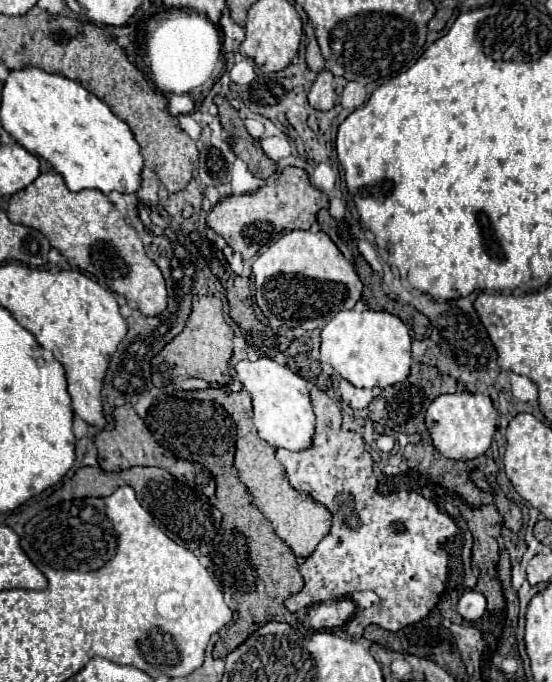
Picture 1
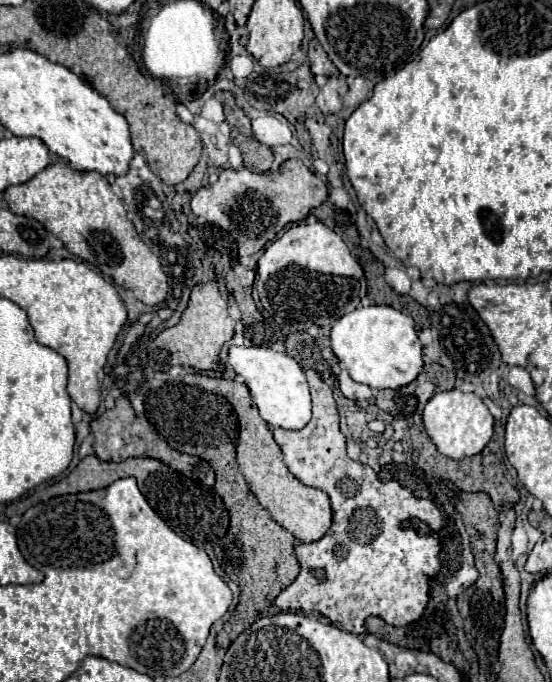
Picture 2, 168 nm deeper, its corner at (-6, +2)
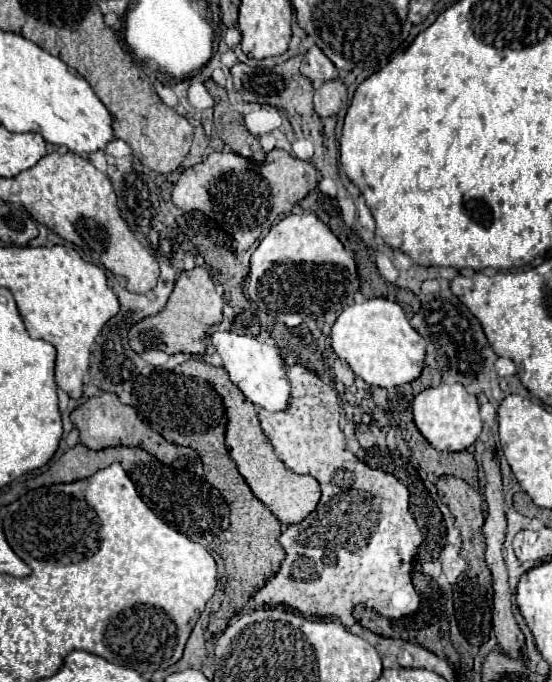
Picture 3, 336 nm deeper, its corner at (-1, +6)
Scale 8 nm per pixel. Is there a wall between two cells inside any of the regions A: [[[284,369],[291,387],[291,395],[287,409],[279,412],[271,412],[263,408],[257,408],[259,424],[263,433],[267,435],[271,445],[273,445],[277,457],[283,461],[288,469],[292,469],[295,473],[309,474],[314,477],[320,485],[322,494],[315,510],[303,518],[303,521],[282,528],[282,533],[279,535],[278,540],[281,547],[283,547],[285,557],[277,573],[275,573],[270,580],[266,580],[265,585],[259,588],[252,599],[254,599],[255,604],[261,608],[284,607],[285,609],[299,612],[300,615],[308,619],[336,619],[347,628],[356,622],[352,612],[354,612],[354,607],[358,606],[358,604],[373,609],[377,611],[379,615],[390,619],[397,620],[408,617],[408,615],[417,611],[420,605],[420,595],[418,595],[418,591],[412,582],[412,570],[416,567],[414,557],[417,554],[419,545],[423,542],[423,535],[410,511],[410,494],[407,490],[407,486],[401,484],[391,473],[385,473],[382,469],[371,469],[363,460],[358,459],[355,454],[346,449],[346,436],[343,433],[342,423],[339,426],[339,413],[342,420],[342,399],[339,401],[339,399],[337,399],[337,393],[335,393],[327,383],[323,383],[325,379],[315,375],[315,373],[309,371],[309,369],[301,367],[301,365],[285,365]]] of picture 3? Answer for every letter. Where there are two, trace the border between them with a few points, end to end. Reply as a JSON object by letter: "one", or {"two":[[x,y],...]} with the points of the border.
{"A":"one"}

